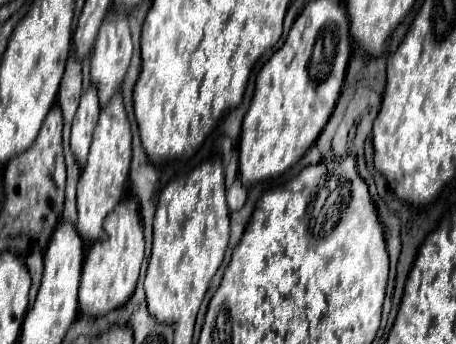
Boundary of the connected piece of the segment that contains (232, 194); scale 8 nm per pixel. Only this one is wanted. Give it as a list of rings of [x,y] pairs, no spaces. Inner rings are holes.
[[[236,179],[228,187],[228,191],[226,191],[226,203],[228,203],[230,211],[240,211],[244,207],[244,203],[246,203],[246,191],[248,189],[240,183],[240,179]]]

